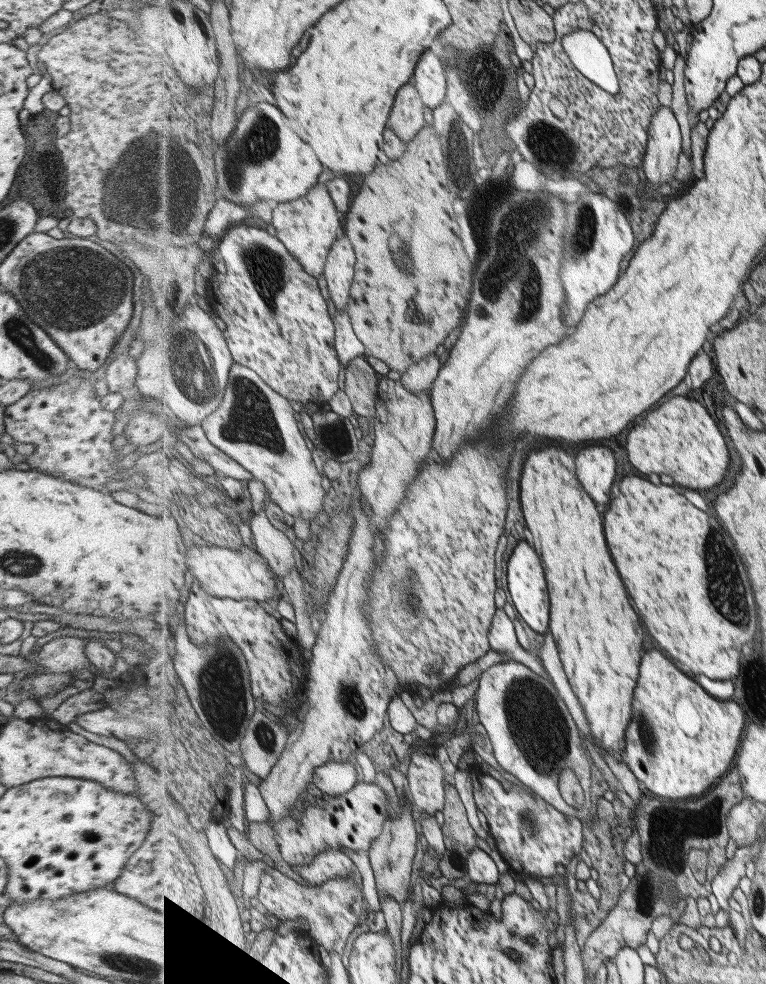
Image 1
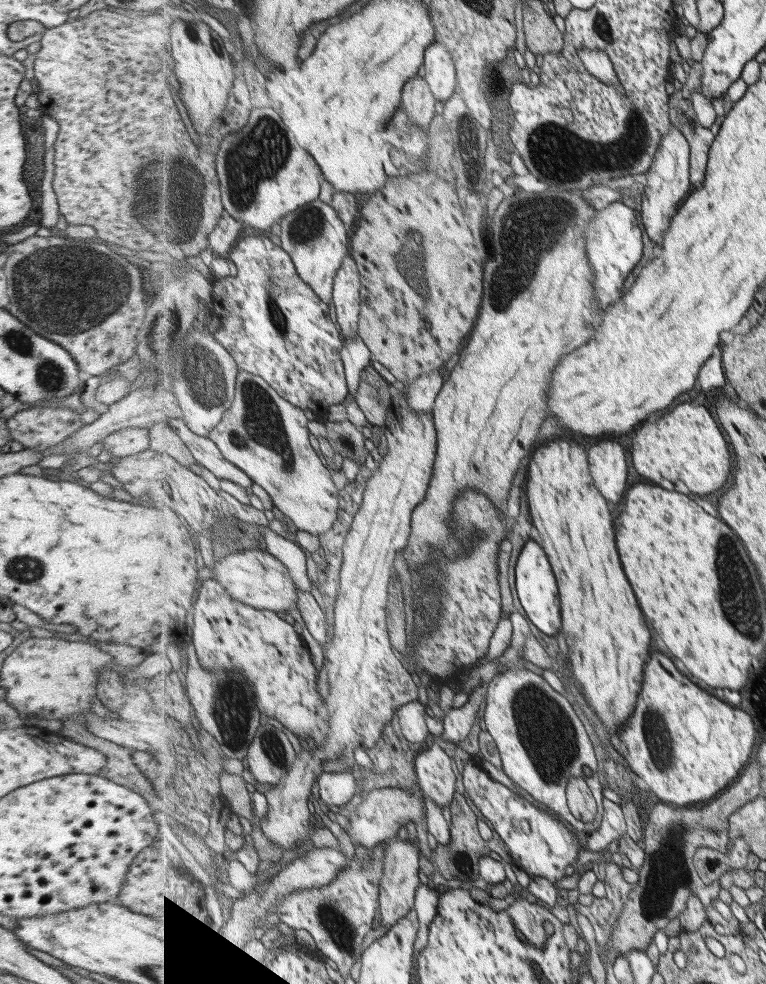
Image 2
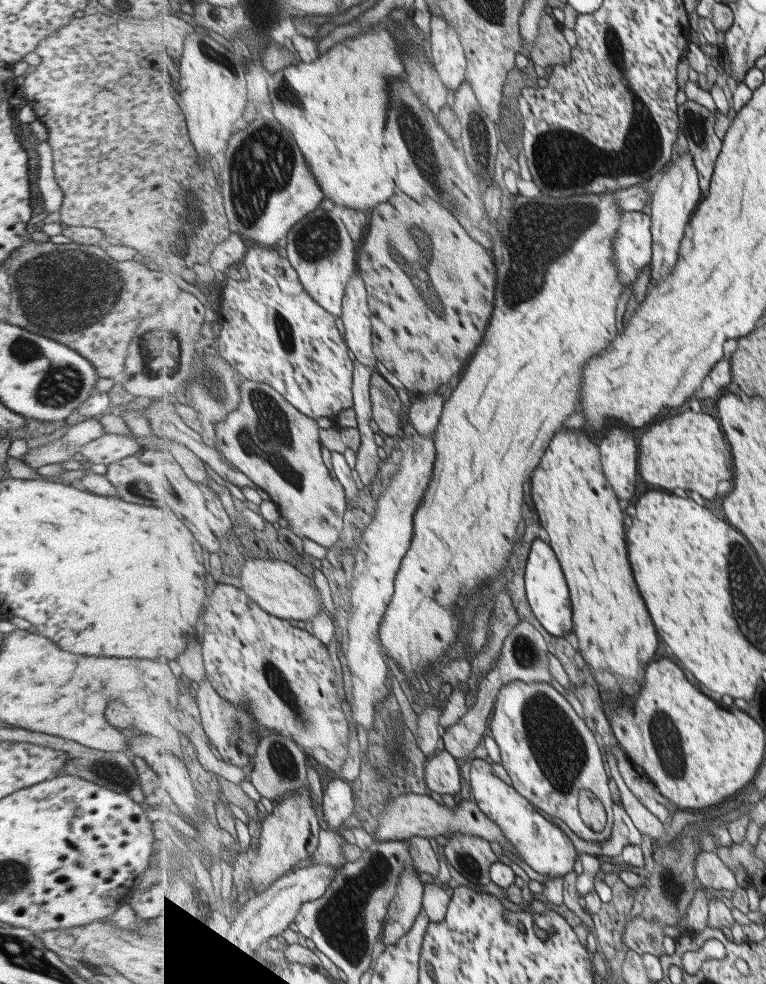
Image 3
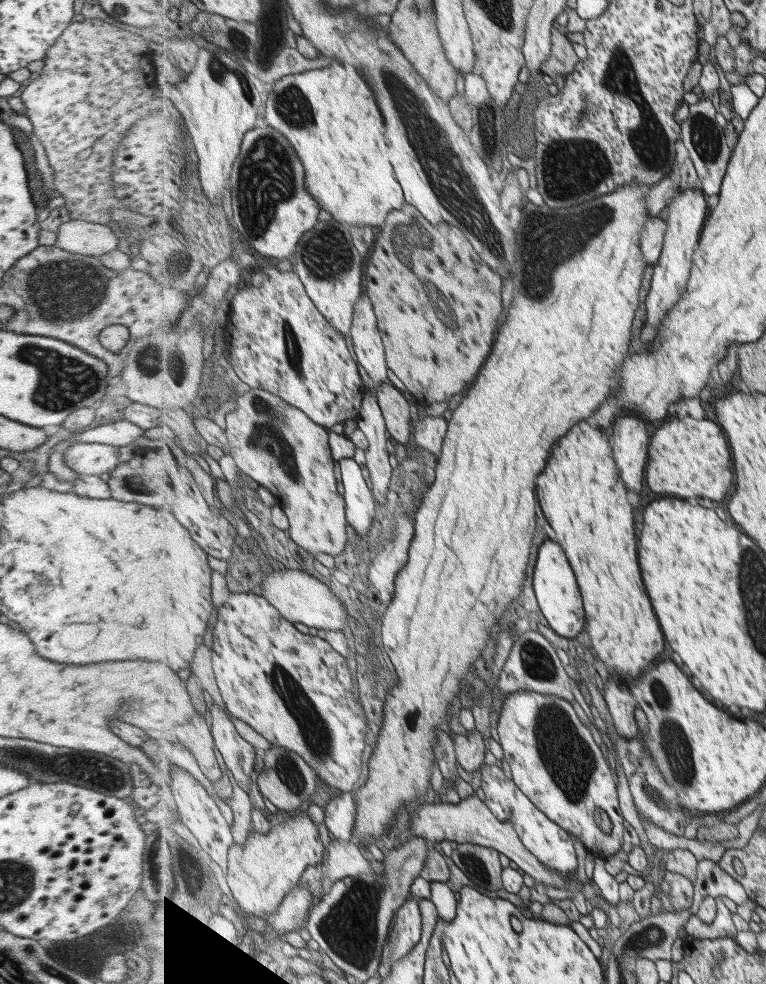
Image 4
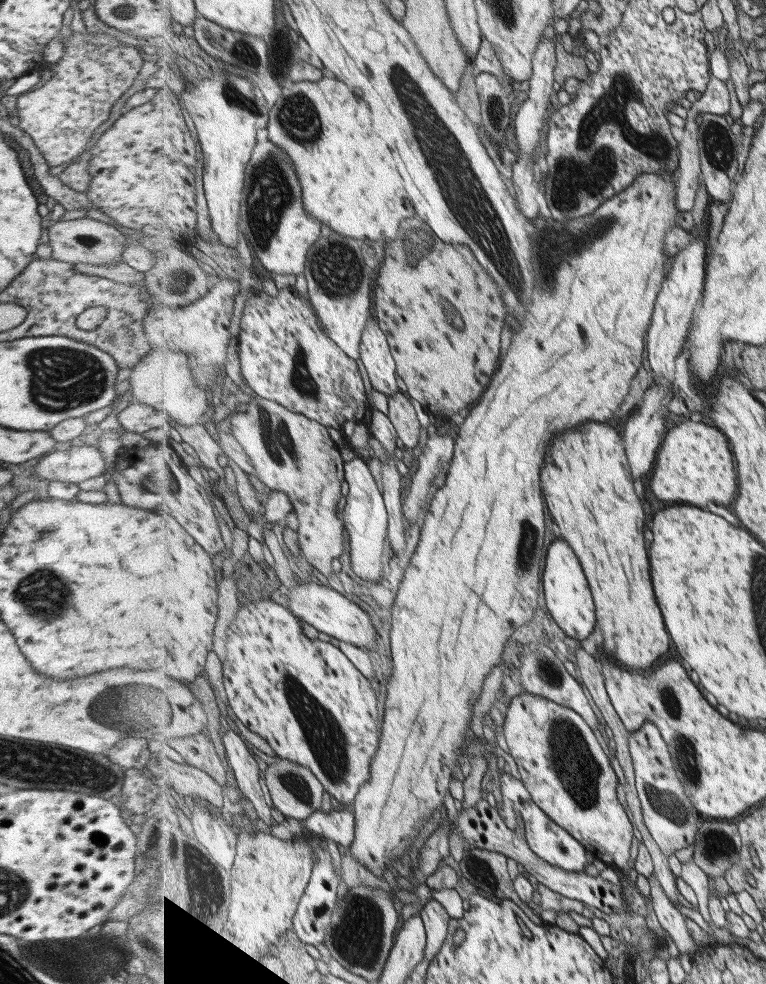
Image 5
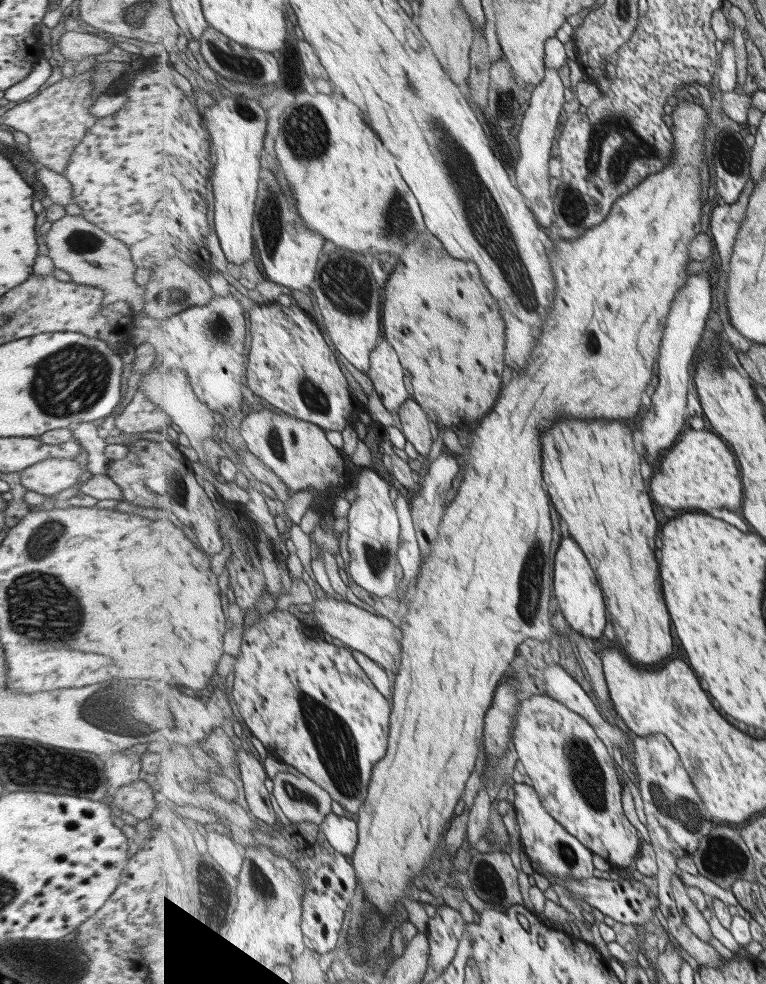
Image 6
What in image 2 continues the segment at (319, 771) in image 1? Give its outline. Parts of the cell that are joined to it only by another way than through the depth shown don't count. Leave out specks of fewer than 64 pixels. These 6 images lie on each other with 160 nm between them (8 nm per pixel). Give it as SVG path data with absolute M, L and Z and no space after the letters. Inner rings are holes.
M353 772L345 773L325 773L318 777L319 795L323 800L322 804L333 803L343 808L355 794L360 792L357 780Z

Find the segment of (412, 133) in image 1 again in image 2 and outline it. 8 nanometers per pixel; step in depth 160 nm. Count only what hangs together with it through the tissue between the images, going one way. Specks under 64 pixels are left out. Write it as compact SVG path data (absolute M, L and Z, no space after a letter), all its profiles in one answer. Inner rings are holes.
M417 76L406 83L402 95L402 107L409 113L411 120L421 128L427 130L430 127L436 115L437 102L423 76Z

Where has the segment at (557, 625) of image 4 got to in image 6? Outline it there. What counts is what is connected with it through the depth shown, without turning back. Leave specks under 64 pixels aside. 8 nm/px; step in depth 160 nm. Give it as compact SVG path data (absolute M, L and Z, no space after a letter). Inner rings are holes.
M573 537L561 539L559 552L555 556L555 596L558 610L573 630L585 638L601 638L607 628L609 612L606 596L599 586L599 578L591 566L581 546Z

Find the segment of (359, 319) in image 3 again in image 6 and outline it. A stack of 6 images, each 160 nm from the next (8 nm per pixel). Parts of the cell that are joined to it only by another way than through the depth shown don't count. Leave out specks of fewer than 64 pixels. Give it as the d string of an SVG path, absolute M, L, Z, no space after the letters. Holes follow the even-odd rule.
M384 337L371 353L371 366L368 376L375 390L383 399L383 404L399 414L400 408L414 395L405 386L408 370L401 363L394 346Z

